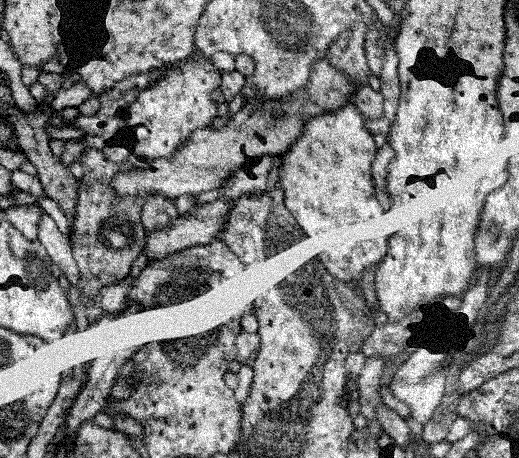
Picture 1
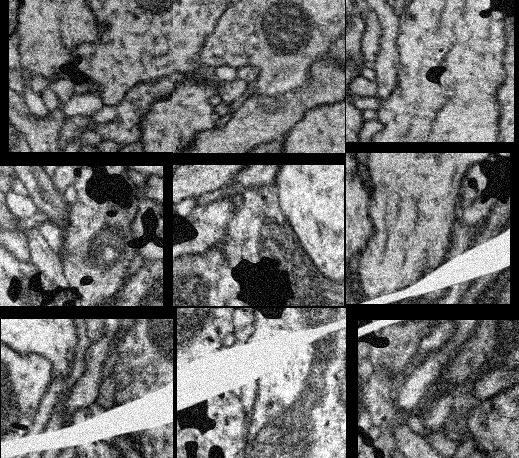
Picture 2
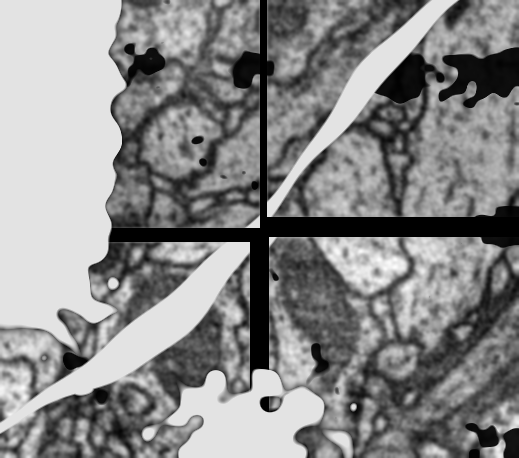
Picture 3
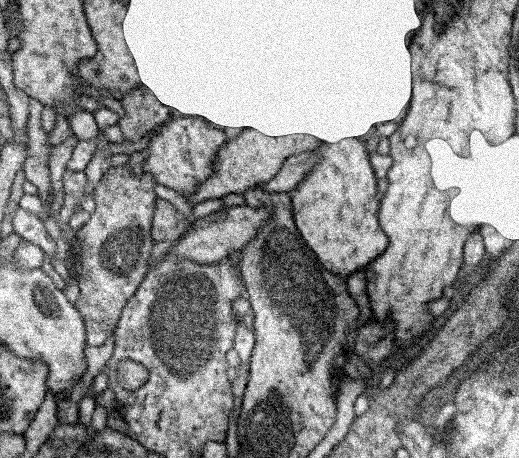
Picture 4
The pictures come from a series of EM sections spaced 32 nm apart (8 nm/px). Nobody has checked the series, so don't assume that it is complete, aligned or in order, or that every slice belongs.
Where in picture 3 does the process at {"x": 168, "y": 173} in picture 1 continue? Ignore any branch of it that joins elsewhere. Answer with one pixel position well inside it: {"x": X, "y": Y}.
{"x": 337, "y": 73}

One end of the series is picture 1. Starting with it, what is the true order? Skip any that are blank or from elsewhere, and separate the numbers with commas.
1, 2, 3, 4

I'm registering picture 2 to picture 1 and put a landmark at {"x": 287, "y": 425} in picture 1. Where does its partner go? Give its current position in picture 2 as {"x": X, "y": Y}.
{"x": 290, "y": 427}

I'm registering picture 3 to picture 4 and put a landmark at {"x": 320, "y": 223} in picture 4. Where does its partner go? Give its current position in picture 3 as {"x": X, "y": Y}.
{"x": 339, "y": 241}

